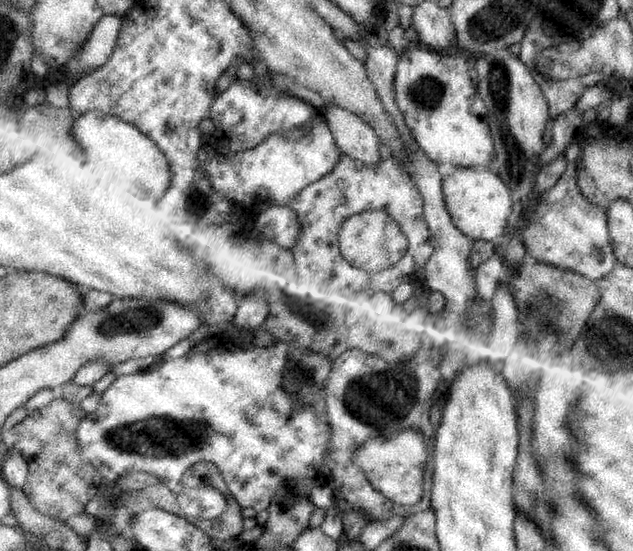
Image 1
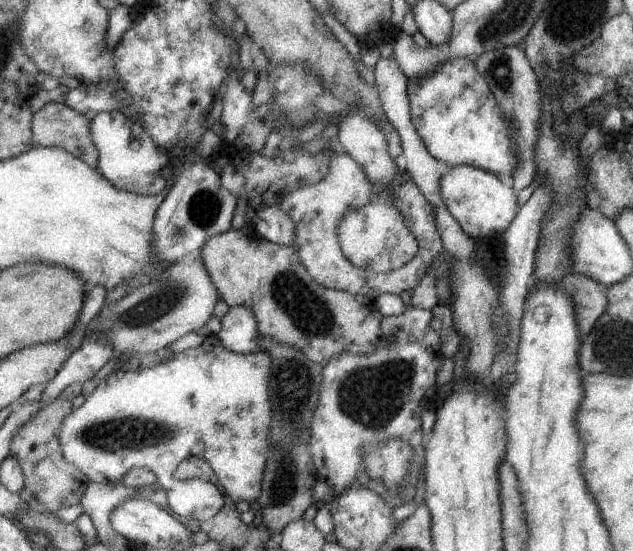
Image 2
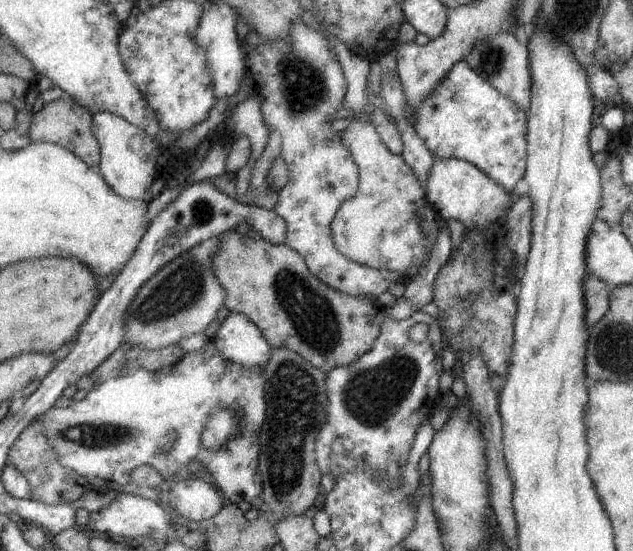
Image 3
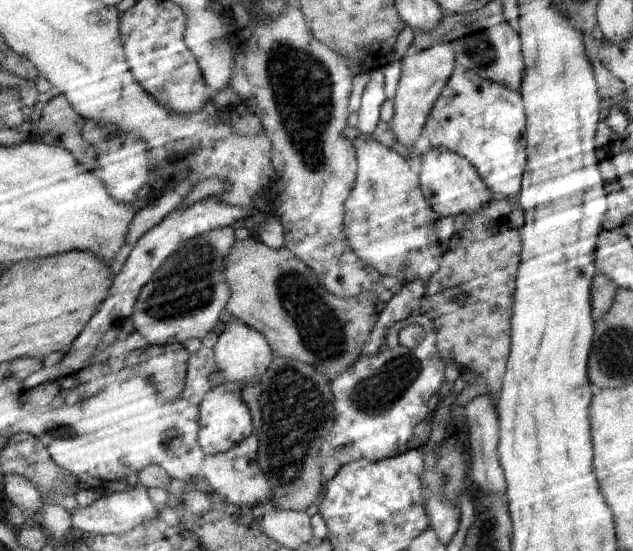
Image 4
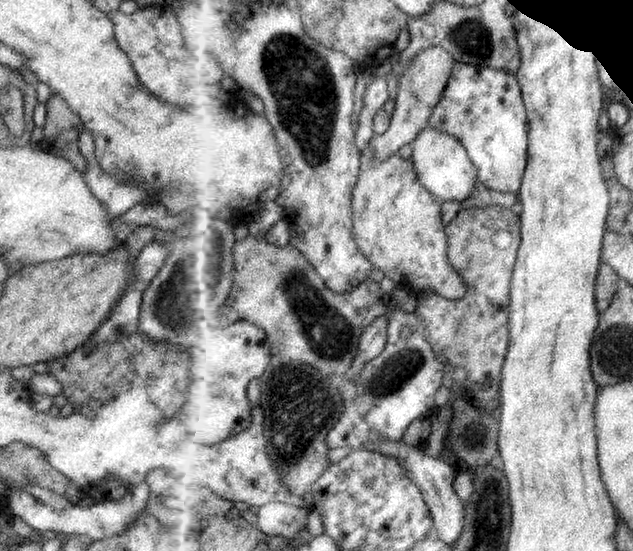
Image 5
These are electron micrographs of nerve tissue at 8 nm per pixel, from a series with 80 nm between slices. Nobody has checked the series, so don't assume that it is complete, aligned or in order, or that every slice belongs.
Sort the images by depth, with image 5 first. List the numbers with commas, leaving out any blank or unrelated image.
5, 4, 3, 2, 1

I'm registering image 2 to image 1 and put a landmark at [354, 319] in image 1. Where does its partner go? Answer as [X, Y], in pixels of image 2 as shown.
[345, 319]

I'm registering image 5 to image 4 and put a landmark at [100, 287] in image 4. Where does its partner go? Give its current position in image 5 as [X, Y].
[99, 294]

